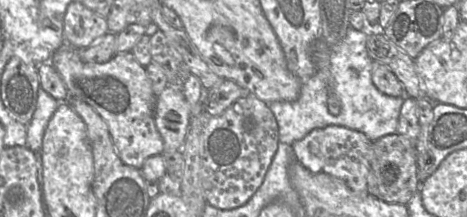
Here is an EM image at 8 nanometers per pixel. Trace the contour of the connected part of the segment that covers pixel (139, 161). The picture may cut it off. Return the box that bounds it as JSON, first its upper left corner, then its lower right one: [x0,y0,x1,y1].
[50,42,164,170]

